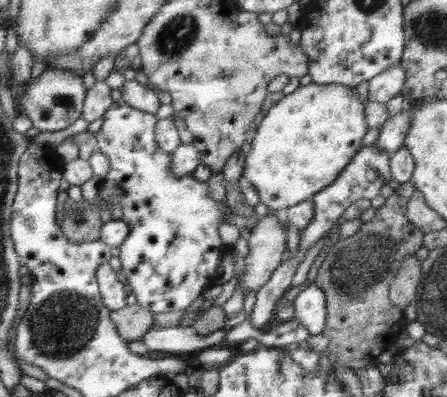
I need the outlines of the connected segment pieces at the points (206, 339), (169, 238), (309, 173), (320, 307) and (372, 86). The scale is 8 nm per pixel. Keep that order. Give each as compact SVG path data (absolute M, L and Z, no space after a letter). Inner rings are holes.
M193 326L155 327L143 341L150 351L165 351L171 353L202 352L210 347L216 347L226 340L230 329L222 329L211 335L200 334Z
M121 98L103 119L102 128L93 137L97 149L105 152L112 164L110 175L103 180L102 196L122 201L125 210L123 219L131 228L129 237L120 247L122 272L127 276L138 302L152 312L160 314L186 310L203 296L205 290L222 284L220 262L232 249L224 242L220 227L226 216L235 212L226 200L215 200L209 181L198 181L192 175L175 176L173 153L166 152L158 141L161 120L156 118L156 113L140 110Z
M310 83L299 86L273 105L257 125L251 142L252 149L245 155L246 164L242 173L257 188L259 202L272 211L283 211L330 187L358 154L362 139L368 132L365 103L355 88L343 84Z
M314 283L309 284L293 300L293 318L309 330L309 334L320 334L327 322L326 293Z
M395 64L386 71L380 72L374 79L368 81L368 101L386 103L400 94L405 83L405 70L400 64Z

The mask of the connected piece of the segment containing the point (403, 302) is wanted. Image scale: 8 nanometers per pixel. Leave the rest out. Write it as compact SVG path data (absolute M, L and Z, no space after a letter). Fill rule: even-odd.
M407 256L408 264L400 268L400 276L396 276L396 284L392 284L392 302L397 307L406 308L418 296L418 288L422 284L422 264L415 256Z

